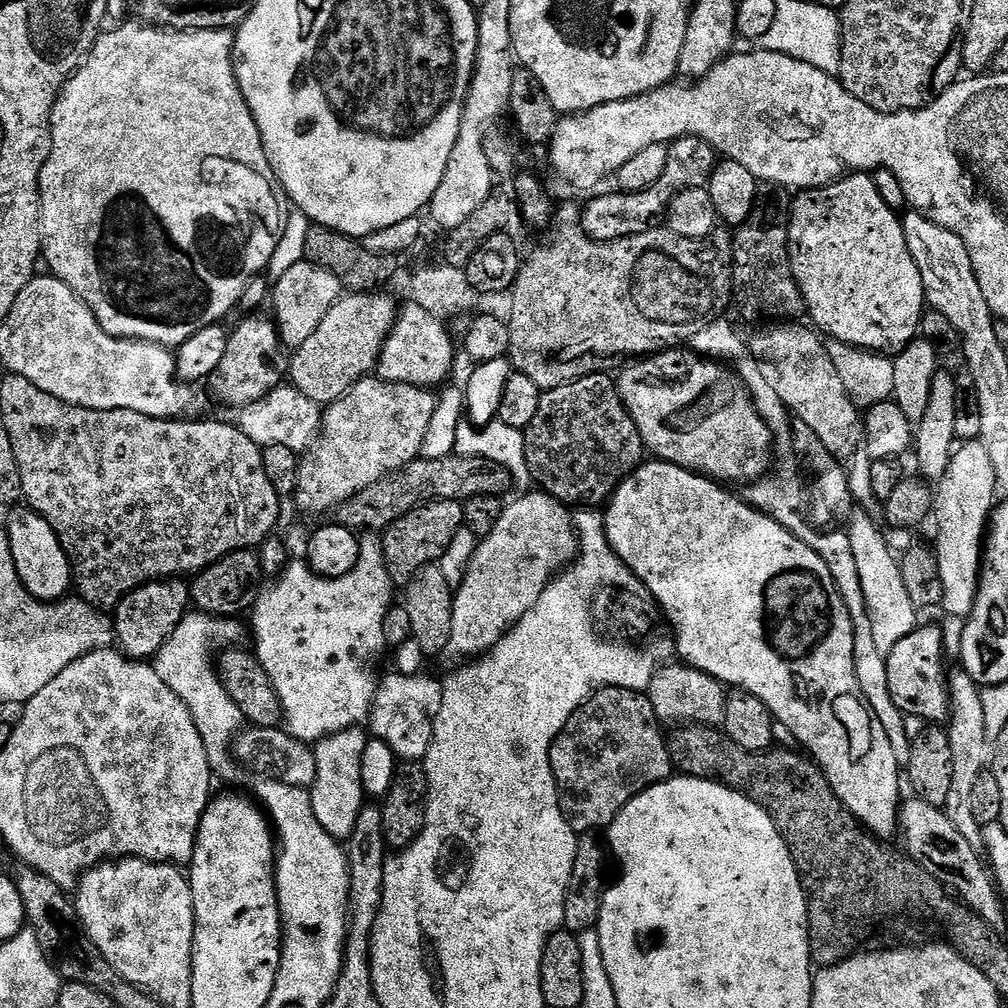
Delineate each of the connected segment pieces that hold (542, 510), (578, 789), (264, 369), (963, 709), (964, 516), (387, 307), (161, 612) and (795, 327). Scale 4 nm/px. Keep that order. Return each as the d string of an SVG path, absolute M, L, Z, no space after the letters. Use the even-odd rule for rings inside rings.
M543 491L520 495L513 504L504 504L498 526L477 543L464 580L455 589L453 630L447 646L451 654L479 658L489 652L538 602L544 587L577 557L573 513Z
M599 688L594 695L568 719L566 726L562 726L558 738L554 738L552 748L550 749L550 766L552 767L554 782L558 790L560 809L566 818L566 822L577 834L607 830L614 822L614 818L618 818L618 814L622 814L622 810L635 796L642 794L650 786L660 784L663 780L667 780L673 775L674 765L668 753L668 741L665 733L660 733L660 728L662 729L661 721L656 719L654 706L648 701L647 695L642 692L635 692L634 690L626 690L625 688Z
M248 314L235 329L231 329L226 342L226 355L218 370L210 377L212 392L232 410L239 410L248 404L266 398L275 388L281 387L286 376L286 352L280 343L280 333L275 323L264 314ZM285 355L285 356L284 356Z
M963 670L949 677L947 681L949 695L949 719L946 724L946 731L950 738L950 752L953 755L951 763L953 777L950 782L950 793L944 807L950 822L954 828L962 834L962 838L970 843L970 846L977 852L984 847L983 825L974 818L973 810L970 807L971 787L978 778L978 774L985 771L991 763L993 749L986 734L984 726L984 709L981 702L981 689L973 682L969 675Z
M979 439L961 443L934 492L934 520L936 516L936 532L940 535L934 543L934 551L944 595L942 608L952 616L967 618L972 613L976 591L980 588L986 529L994 508L992 495L995 497L997 492L994 466L990 466L986 446Z
M388 294L341 295L326 318L322 318L322 326L291 353L291 387L306 394L315 404L327 406L365 379L379 362L380 352L396 321L398 304L384 295Z
M165 578L159 582L144 584L122 597L114 609L114 640L119 651L133 660L147 661L155 657L158 650L162 650L170 634L174 634L182 618L190 611L190 588L187 583L184 583L185 581L180 578Z
M774 322L759 327L762 329L749 337L749 352L761 363L763 376L789 413L805 422L839 462L847 474L847 485L855 505L864 508L871 516L877 515L882 504L871 489L870 466L873 459L866 446L860 410L846 394L827 345L811 327L808 329L799 324Z

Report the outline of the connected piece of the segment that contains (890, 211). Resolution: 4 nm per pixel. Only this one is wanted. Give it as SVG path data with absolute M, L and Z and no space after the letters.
M849 174L832 181L831 184L825 184L822 188L809 188L801 191L797 196L800 197L797 200L795 197L790 204L788 256L792 259L792 273L800 287L807 315L809 317L812 315L813 322L811 321L811 323L825 337L840 340L843 344L849 344L855 348L862 348L866 352L879 352L881 354L901 352L912 340L917 339L920 331L920 319L926 310L926 301L924 287L922 286L922 274L918 274L918 262L914 262L914 258L910 254L910 246L906 242L904 225L897 209L886 206L886 202L882 202L882 198L878 194L878 186L874 186L871 175L868 174Z

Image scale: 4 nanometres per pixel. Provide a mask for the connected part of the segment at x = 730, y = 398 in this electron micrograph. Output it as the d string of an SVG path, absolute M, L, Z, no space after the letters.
M680 350L645 355L618 376L620 400L634 418L645 449L665 464L676 464L717 482L755 482L769 475L774 437L758 414L748 387L729 365L691 350L676 351Z

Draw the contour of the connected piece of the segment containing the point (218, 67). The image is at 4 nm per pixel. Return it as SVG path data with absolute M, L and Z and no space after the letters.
M129 22L121 23L119 26L116 26L113 32L105 31L103 35L97 39L96 43L92 45L92 51L88 53L84 63L76 69L76 73L70 77L68 83L65 84L63 90L61 90L59 96L56 98L56 105L52 111L52 149L50 150L50 158L46 158L46 166L40 175L42 256L46 264L48 260L47 271L51 273L51 275L58 277L62 282L66 282L66 286L73 288L73 290L88 303L90 310L98 318L102 330L106 330L106 334L119 336L121 340L145 340L146 342L154 342L155 344L161 344L163 348L175 350L180 347L182 342L186 342L186 338L198 334L198 330L206 330L206 326L221 323L221 321L225 319L223 316L231 314L232 308L234 312L234 309L239 305L240 299L242 298L242 290L246 290L246 282L250 282L250 278L261 275L261 273L267 269L271 255L274 254L274 248L278 245L285 217L282 215L282 212L280 214L280 204L276 201L276 192L278 196L276 175L272 173L272 167L266 158L264 143L260 137L258 126L252 117L250 106L242 94L240 84L236 81L236 71L232 65L233 33L223 28L169 30L155 26L145 26L140 22L135 22L136 24L128 23Z

